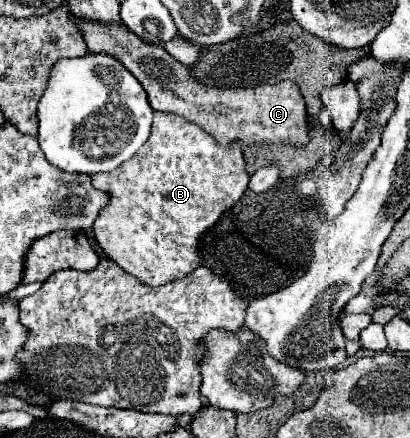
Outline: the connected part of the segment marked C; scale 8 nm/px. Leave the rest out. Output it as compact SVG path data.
M75 20L75 24L81 28L89 52L113 56L141 82L153 110L179 114L185 120L201 126L205 132L213 134L221 144L241 140L243 146L265 142L289 142L303 146L309 140L305 100L297 84L291 80L257 88L205 88L197 84L185 64L169 56L165 48L145 44L127 28L87 24L83 20Z

